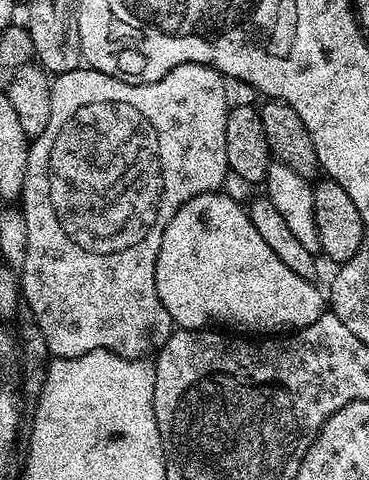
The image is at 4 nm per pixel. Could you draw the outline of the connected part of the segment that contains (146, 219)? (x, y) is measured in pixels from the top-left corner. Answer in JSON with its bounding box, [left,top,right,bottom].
[18,64,230,360]

